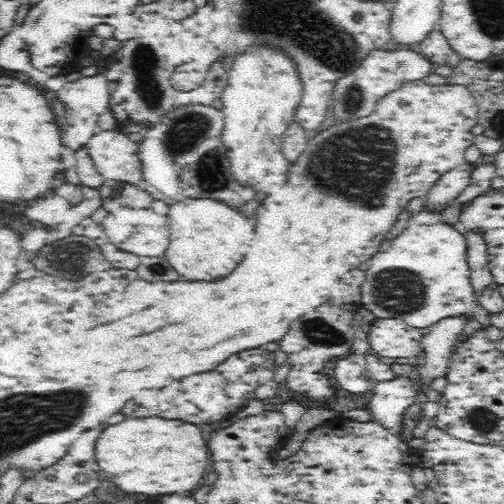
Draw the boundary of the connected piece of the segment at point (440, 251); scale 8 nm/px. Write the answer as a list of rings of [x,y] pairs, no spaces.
[[[446,223],[416,224],[408,226],[388,242],[388,248],[376,252],[368,260],[366,280],[360,286],[361,306],[372,312],[376,319],[398,319],[408,326],[420,329],[440,318],[472,316],[483,326],[493,325],[489,311],[478,302],[470,281],[466,263],[466,243],[461,233]]]

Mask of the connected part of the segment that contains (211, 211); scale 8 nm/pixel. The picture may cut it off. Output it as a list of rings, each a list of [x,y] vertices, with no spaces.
[[[186,198],[168,206],[166,218],[170,242],[164,250],[168,262],[186,278],[212,280],[228,274],[240,262],[252,224],[236,208],[212,198]]]

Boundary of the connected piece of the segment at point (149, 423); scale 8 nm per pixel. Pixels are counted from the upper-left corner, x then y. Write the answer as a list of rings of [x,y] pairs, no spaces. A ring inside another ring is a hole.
[[[160,416],[128,418],[120,424],[110,424],[106,426],[106,432],[101,432],[94,446],[101,475],[108,474],[112,484],[124,492],[146,496],[180,494],[194,488],[208,466],[208,454],[209,448],[196,423],[166,420]]]

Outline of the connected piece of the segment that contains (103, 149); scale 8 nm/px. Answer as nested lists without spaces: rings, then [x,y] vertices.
[[[100,130],[94,133],[94,148],[88,138],[86,152],[96,168],[105,179],[130,182],[139,185],[140,166],[137,149],[121,131]]]

